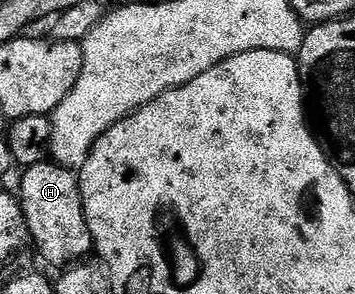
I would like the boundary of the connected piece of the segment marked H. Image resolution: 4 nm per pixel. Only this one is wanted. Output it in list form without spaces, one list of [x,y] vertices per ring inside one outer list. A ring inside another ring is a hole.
[[[45,160],[27,167],[20,178],[20,194],[18,201],[20,211],[24,213],[24,219],[28,225],[28,237],[31,245],[36,245],[36,250],[52,266],[67,268],[77,262],[83,262],[93,253],[94,247],[90,228],[86,224],[86,212],[82,204],[82,192],[80,191],[80,179],[77,171],[68,170],[65,166],[51,160]]]

